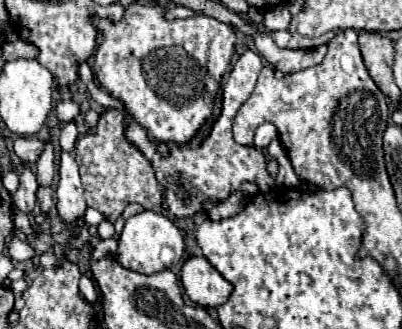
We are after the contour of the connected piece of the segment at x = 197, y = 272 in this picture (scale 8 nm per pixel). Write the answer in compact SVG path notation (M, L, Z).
M189 256L183 262L181 282L187 296L203 308L221 306L233 290L231 284L207 262L205 256Z

